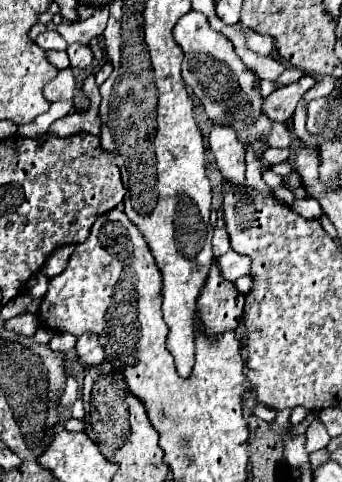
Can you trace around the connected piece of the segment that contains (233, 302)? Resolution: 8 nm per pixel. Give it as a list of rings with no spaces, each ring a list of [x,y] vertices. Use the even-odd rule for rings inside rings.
[[[214,261],[208,279],[200,291],[198,313],[208,335],[218,335],[228,329],[236,329],[242,319],[244,295],[236,291],[236,285],[224,279],[218,263]]]

